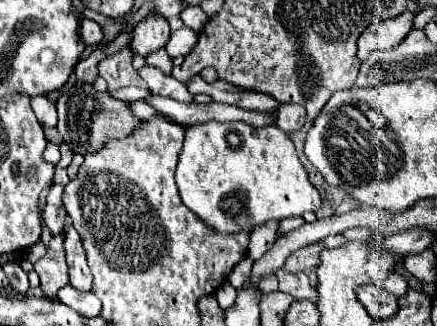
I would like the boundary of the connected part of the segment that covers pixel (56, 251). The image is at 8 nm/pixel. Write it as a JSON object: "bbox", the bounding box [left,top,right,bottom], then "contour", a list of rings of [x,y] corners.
{"bbox":[34,234,68,298],"contour":[[[64,234],[54,236],[42,260],[34,264],[34,270],[40,276],[40,288],[46,294],[46,298],[56,298],[56,292],[68,284],[68,266],[64,260],[62,240]]]}

